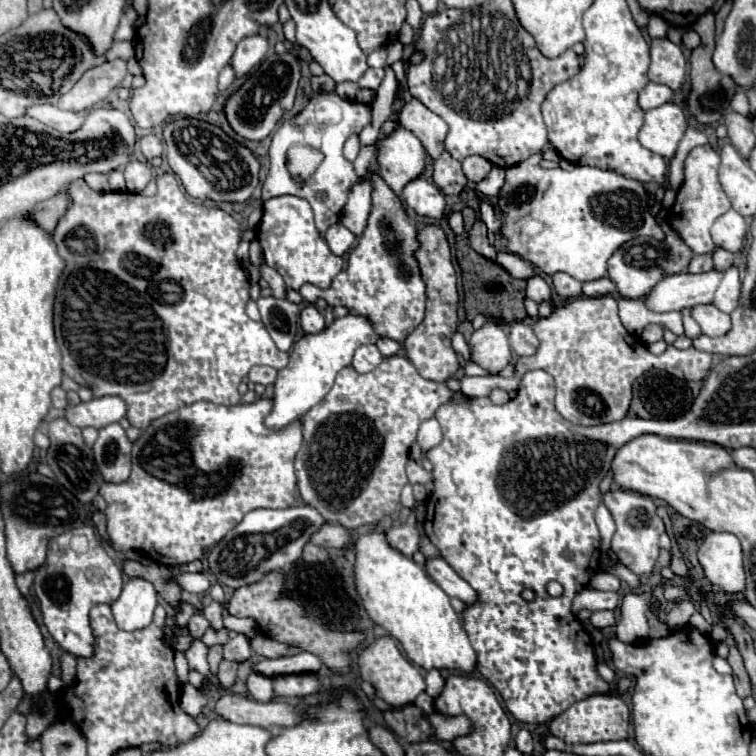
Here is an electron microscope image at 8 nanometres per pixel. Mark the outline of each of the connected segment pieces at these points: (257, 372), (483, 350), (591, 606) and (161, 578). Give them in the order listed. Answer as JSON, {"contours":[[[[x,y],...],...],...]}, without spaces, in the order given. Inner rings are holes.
{"contours":[[[[254,366],[254,368],[250,370],[248,378],[250,378],[250,382],[254,382],[254,384],[270,386],[270,384],[274,384],[276,374],[278,374],[278,372],[276,372],[274,368],[270,368],[270,366]]],[[[486,324],[480,330],[474,330],[470,338],[470,352],[472,362],[490,374],[498,374],[512,360],[508,336],[500,324]]],[[[584,588],[572,600],[572,610],[574,610],[574,614],[578,614],[580,610],[590,610],[590,612],[616,610],[618,608],[618,598],[620,596],[616,592],[600,592],[600,590]]],[[[124,560],[122,564],[122,570],[126,576],[140,576],[148,582],[152,582],[158,590],[158,594],[174,608],[178,610],[180,608],[180,594],[182,594],[182,588],[180,584],[176,582],[176,576],[182,574],[182,572],[202,572],[202,562],[196,560],[196,562],[188,562],[188,564],[180,564],[180,566],[164,566],[164,564],[142,564],[142,562],[136,562],[136,560]]]]}

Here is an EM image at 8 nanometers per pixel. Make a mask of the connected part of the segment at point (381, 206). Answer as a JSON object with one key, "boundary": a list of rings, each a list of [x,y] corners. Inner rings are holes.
{"boundary":[[[374,170],[370,174],[372,182],[372,210],[368,216],[368,226],[358,240],[358,246],[350,252],[346,268],[332,280],[332,286],[320,290],[312,284],[304,284],[298,292],[310,304],[320,296],[330,306],[344,306],[350,314],[364,314],[378,336],[392,338],[404,344],[404,338],[424,320],[426,308],[426,286],[420,274],[420,264],[416,262],[416,250],[420,242],[416,238],[418,228],[408,218],[402,200],[396,192],[382,180]]]}

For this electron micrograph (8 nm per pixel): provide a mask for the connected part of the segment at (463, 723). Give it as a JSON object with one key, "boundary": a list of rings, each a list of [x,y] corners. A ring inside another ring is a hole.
{"boundary":[[[438,712],[430,714],[430,716],[428,716],[428,722],[430,722],[432,728],[434,728],[434,736],[436,736],[438,740],[448,740],[448,742],[450,742],[452,738],[456,738],[456,736],[468,734],[470,728],[472,728],[472,724],[470,724],[470,720],[468,720],[466,716],[446,718],[446,716],[438,714]]]}

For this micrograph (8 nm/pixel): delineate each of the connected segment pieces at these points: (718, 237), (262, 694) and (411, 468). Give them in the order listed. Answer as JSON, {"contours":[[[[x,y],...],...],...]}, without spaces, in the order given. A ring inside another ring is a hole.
{"contours":[[[[728,210],[714,222],[712,240],[720,248],[726,248],[730,252],[740,252],[742,250],[740,246],[746,238],[746,228],[748,228],[746,220],[736,210]]],[[[250,674],[248,676],[248,692],[252,694],[252,698],[256,702],[270,702],[274,698],[274,688],[272,688],[272,678],[264,676],[264,674]]],[[[410,460],[406,464],[406,474],[408,474],[408,482],[410,484],[430,484],[432,482],[432,474],[426,472],[418,462]]]]}

